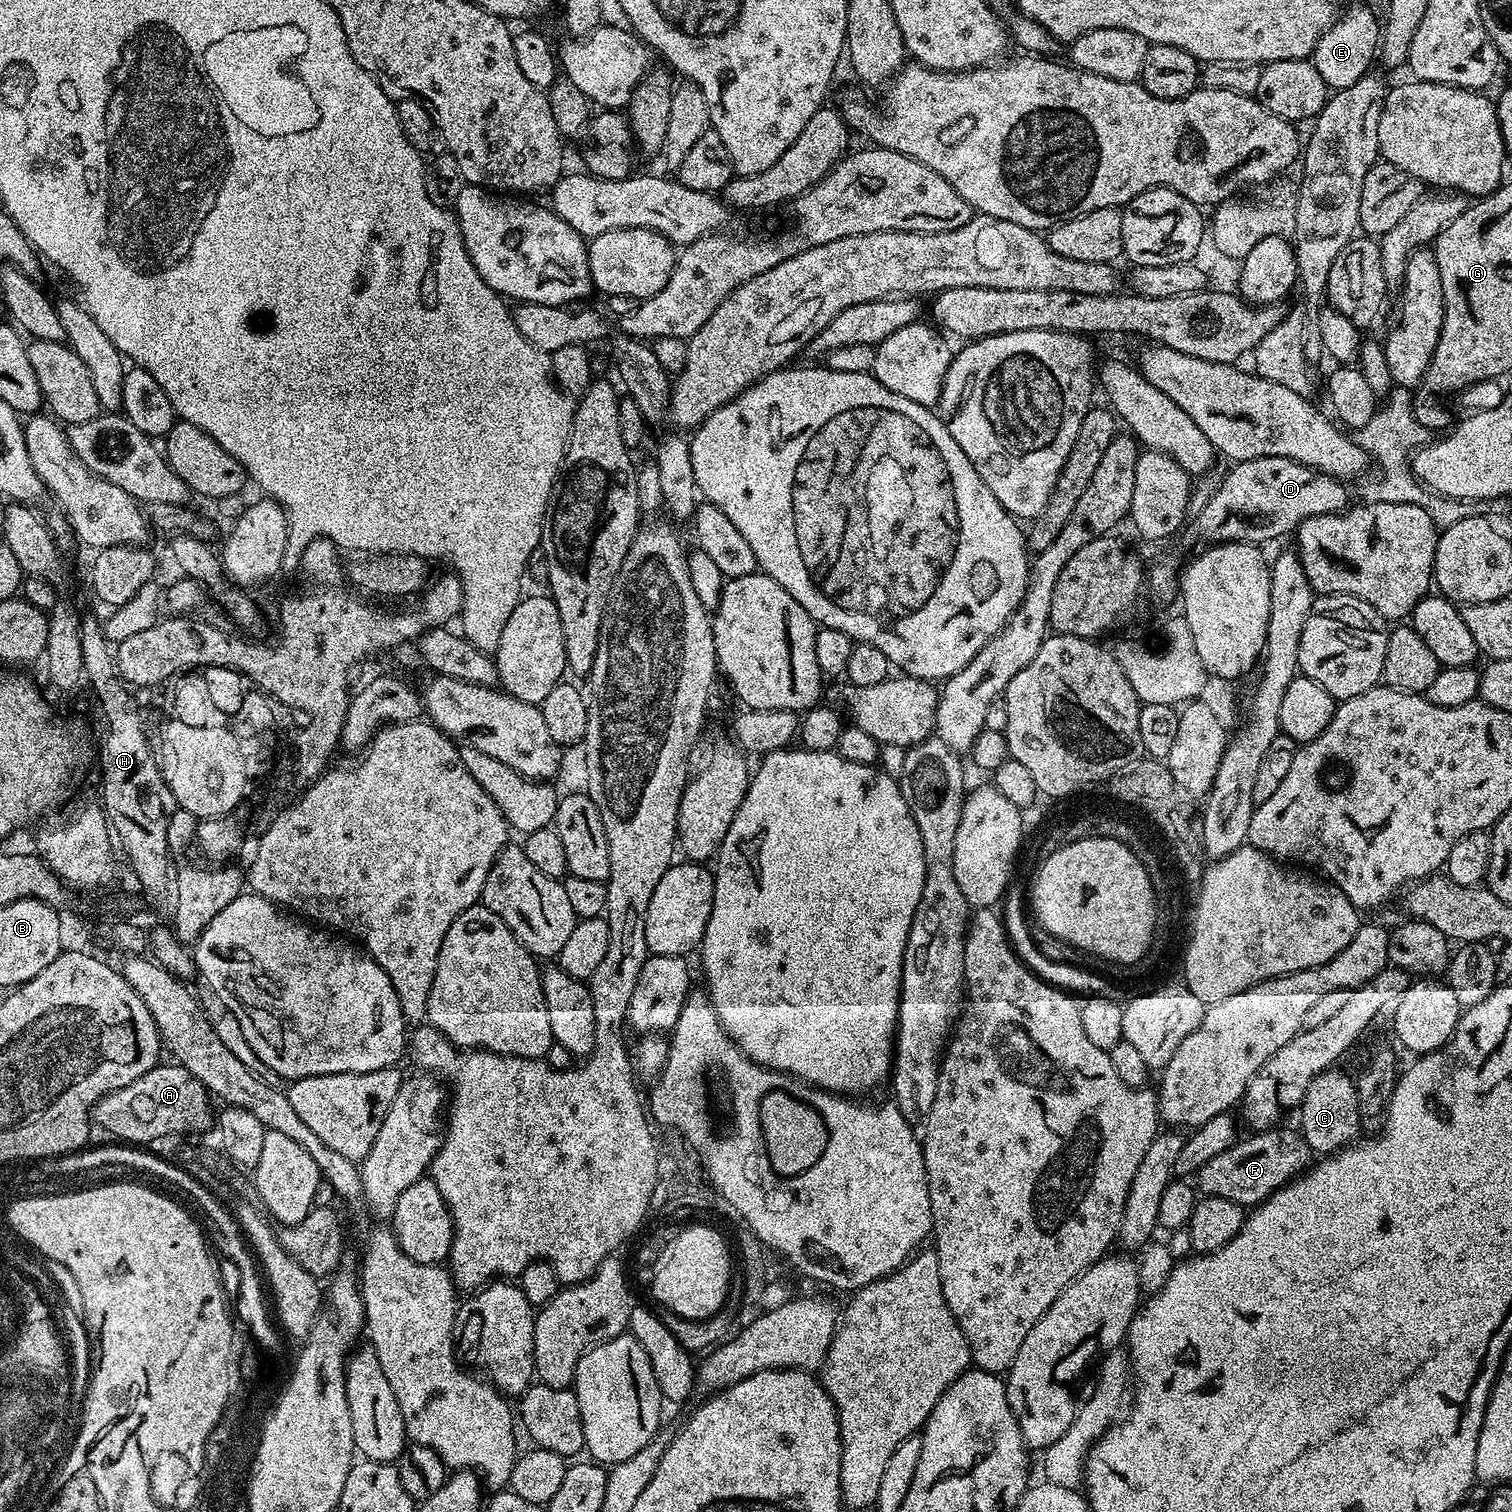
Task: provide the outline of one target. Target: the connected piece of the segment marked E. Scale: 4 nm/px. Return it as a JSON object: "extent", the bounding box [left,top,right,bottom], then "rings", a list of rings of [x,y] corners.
{"extent":[1310,2,1382,89],"rings":[[[1360,2],[1345,12],[1343,9],[1332,21],[1332,25],[1318,38],[1310,59],[1318,74],[1322,74],[1322,78],[1328,83],[1329,89],[1354,86],[1358,78],[1369,75],[1371,68],[1368,67],[1372,60],[1374,64],[1378,56],[1382,31],[1381,21],[1376,16],[1377,13],[1369,8],[1367,3]]]}

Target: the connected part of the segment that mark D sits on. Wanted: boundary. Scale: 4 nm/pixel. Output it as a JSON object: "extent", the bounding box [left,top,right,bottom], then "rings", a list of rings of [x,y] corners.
{"extent":[1186,458,1349,546],"rings":[[[1254,458],[1241,460],[1231,465],[1232,469],[1224,476],[1220,489],[1200,508],[1200,513],[1191,517],[1186,532],[1196,540],[1205,540],[1205,545],[1214,544],[1255,544],[1264,546],[1267,540],[1276,540],[1279,536],[1295,533],[1306,518],[1322,514],[1343,512],[1349,507],[1348,492],[1343,483],[1327,476],[1325,472],[1314,470],[1305,464],[1294,462],[1290,458]]]}

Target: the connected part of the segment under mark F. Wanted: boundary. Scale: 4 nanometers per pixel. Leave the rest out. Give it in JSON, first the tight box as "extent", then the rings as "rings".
{"extent":[1194,1126,1313,1206],"rings":[[[1285,1126],[1268,1128],[1265,1132],[1252,1132],[1248,1137],[1237,1139],[1230,1150],[1222,1150],[1206,1166],[1196,1171],[1194,1184],[1205,1197],[1226,1198],[1243,1206],[1261,1204],[1270,1194],[1296,1179],[1313,1163],[1312,1147],[1304,1141],[1299,1131],[1292,1132]]]}

